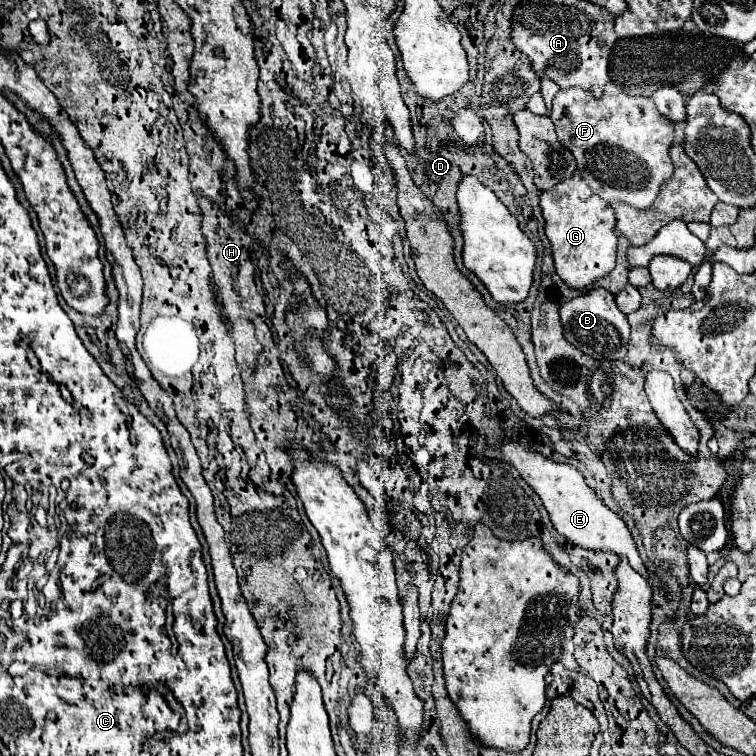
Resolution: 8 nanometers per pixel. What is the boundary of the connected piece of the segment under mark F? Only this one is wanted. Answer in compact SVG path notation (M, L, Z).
M608 82L604 86L604 94L600 98L580 88L560 90L552 102L550 120L556 126L558 140L574 154L582 178L600 198L608 202L624 202L638 210L646 210L658 198L660 186L674 174L674 164L670 160L670 146L674 142L674 122L662 116L650 98L632 98L624 94L622 88L614 82Z

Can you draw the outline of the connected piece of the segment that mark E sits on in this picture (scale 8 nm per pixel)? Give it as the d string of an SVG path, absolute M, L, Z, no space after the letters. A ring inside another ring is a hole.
M508 440L508 442L502 444L502 448L492 448L490 446L486 450L486 456L510 462L520 472L520 476L528 482L528 486L540 496L544 508L550 514L550 522L558 530L558 534L562 534L564 538L568 538L570 542L574 542L574 544L578 544L578 546L582 546L586 550L612 552L618 558L626 558L628 564L644 580L648 580L650 584L654 584L654 582L660 584L660 578L642 564L642 558L640 558L640 554L636 550L634 536L628 530L626 522L616 512L612 512L602 502L602 498L584 482L584 476L582 476L580 470L576 470L574 466L556 464L556 462L544 458L526 440L516 440L516 442Z

